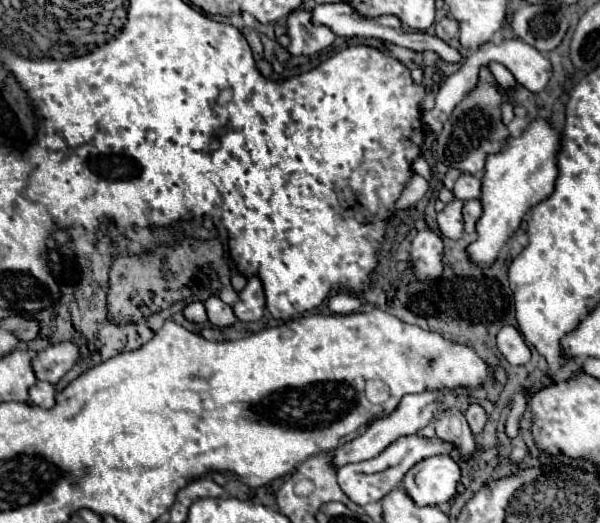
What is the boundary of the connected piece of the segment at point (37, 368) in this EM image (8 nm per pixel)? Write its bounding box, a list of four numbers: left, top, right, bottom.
[32,343,78,383]

